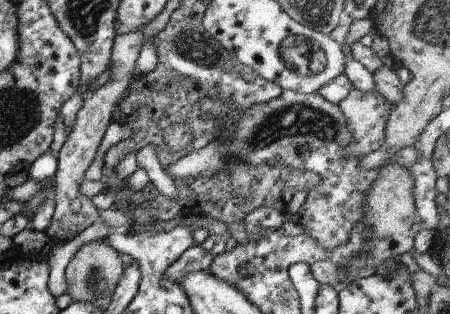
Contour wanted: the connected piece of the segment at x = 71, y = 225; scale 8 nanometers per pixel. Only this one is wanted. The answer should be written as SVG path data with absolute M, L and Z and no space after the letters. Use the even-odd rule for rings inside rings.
M143 27L128 34L117 34L113 38L109 65L110 77L102 86L93 90L91 95L83 99L82 106L76 112L74 124L61 145L56 157L56 171L52 175L54 210L48 227L43 231L50 239L57 239L57 241L71 239L90 223L99 220L94 203L79 191L79 186L83 181L85 170L93 161L103 133L110 123L111 113L125 96L123 93L127 91L128 81L134 73L134 62L143 43Z

